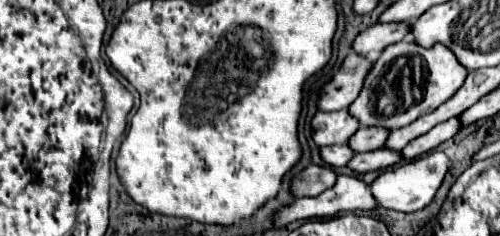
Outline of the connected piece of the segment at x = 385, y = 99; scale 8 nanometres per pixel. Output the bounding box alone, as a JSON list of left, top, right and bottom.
[349,39,467,129]

